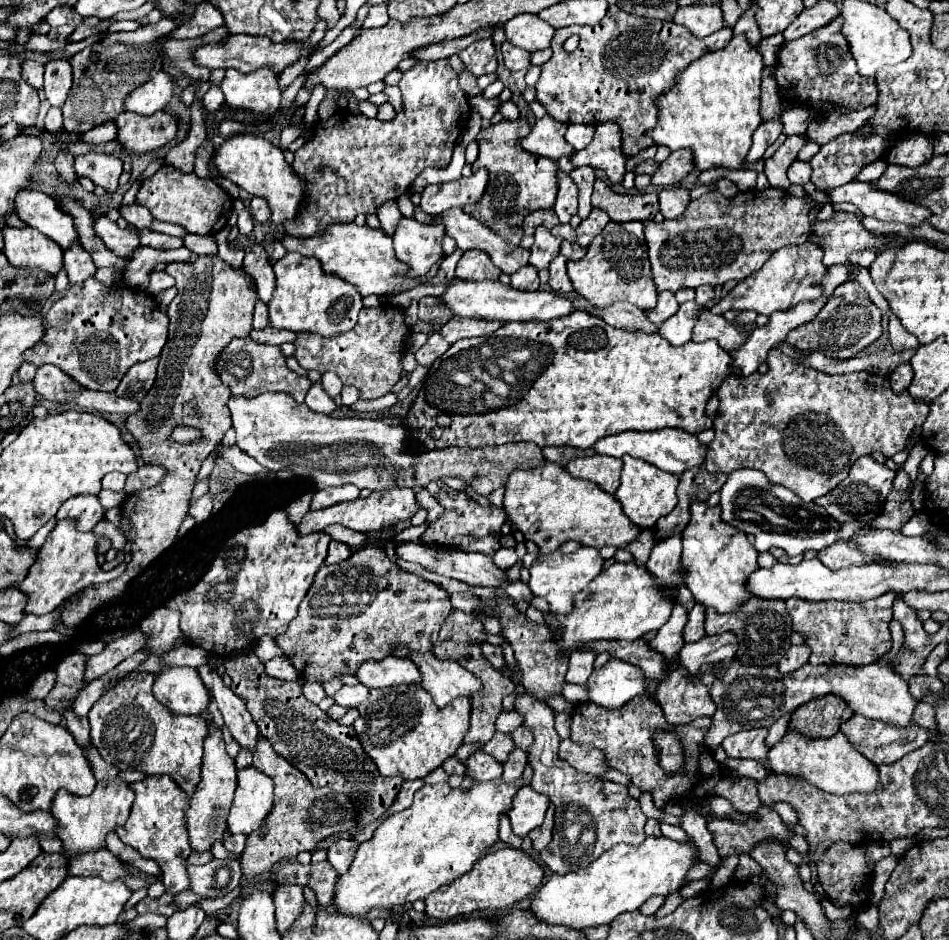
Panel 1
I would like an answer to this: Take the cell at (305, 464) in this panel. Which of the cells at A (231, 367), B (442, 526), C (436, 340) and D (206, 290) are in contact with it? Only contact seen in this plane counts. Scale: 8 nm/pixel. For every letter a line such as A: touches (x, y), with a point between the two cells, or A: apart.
A: touches (270, 391)
B: apart
C: apart
D: touches (228, 410)

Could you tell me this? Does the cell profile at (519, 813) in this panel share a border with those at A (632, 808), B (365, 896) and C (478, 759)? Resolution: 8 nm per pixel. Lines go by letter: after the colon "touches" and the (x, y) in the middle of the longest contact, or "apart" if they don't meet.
A: touches (540, 793)
B: touches (514, 798)
C: apart

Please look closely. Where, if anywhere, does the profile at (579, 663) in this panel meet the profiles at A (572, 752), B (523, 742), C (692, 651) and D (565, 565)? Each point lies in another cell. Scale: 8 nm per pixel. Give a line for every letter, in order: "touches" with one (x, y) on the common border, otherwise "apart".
A: apart
B: apart
C: apart
D: apart

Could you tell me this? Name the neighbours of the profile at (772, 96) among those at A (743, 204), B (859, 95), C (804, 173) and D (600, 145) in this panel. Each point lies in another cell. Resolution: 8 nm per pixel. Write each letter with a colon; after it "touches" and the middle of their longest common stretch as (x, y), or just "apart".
A: apart
B: touches (777, 86)
C: apart
D: apart

